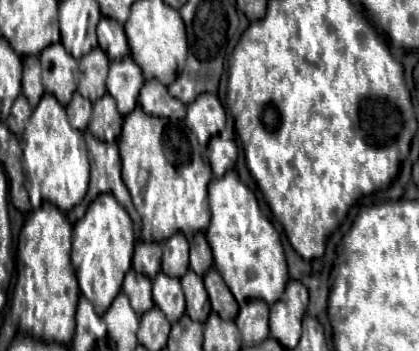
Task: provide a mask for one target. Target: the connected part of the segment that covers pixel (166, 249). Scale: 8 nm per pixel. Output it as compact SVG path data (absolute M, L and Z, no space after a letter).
M177 232L163 242L163 272L173 278L181 278L189 270L189 244L187 238Z

